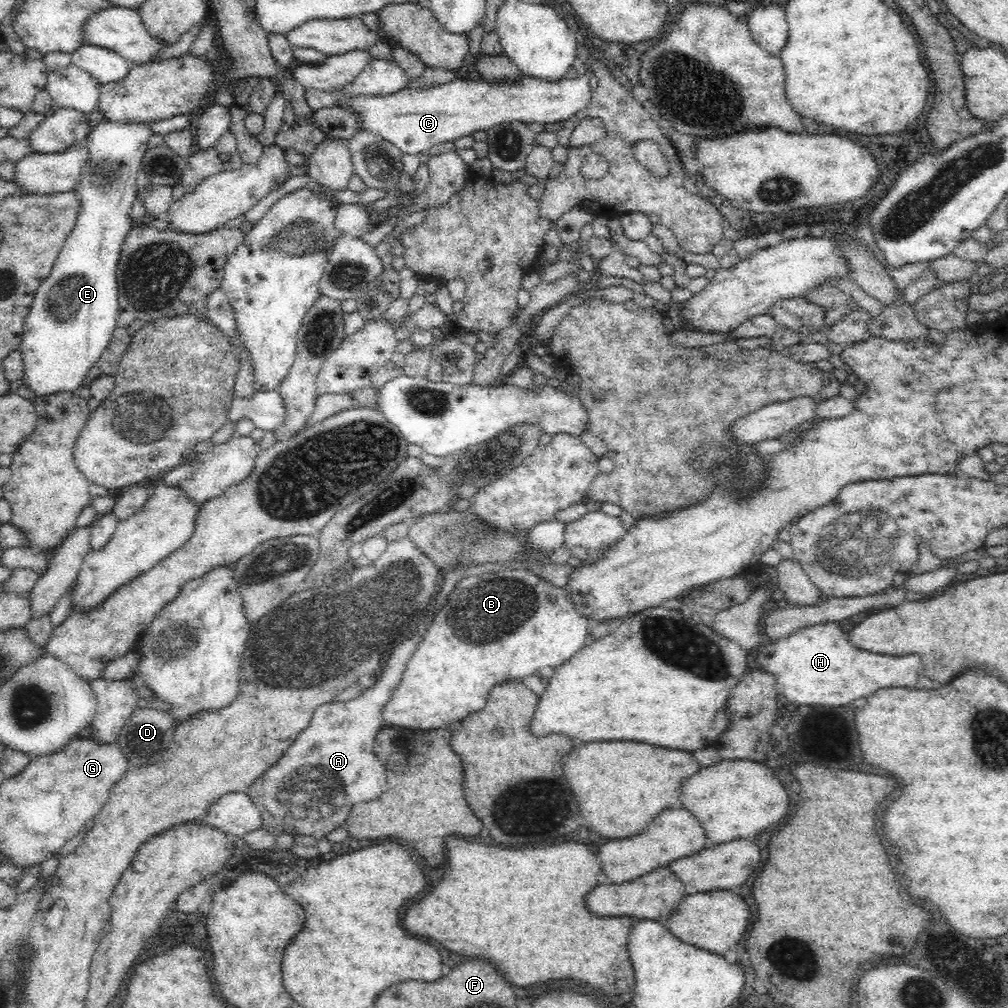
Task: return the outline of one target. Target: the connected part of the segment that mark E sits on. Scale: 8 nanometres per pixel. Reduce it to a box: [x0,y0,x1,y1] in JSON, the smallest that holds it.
[19,120,154,397]

